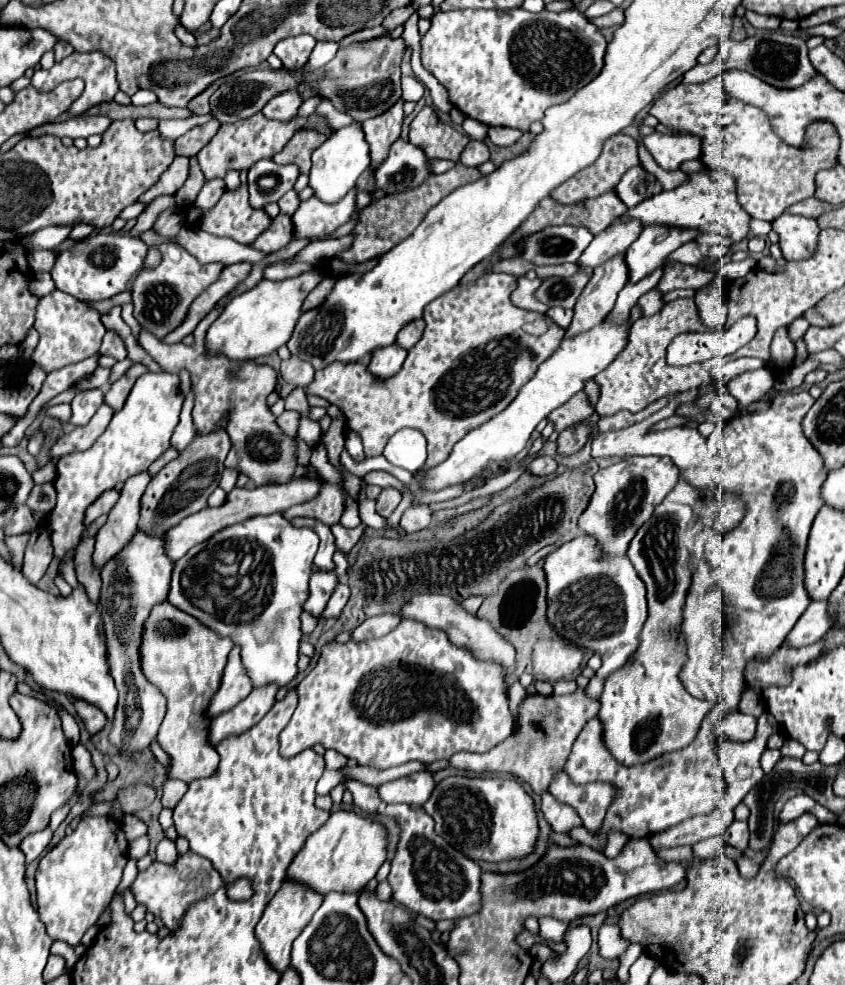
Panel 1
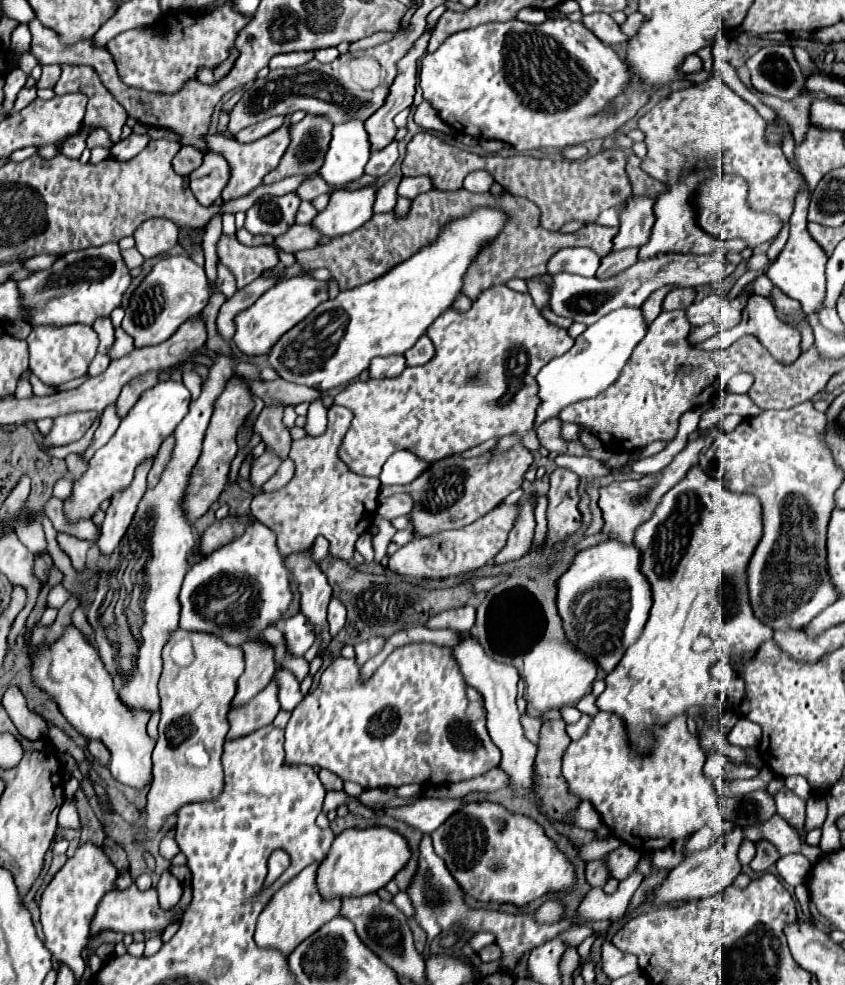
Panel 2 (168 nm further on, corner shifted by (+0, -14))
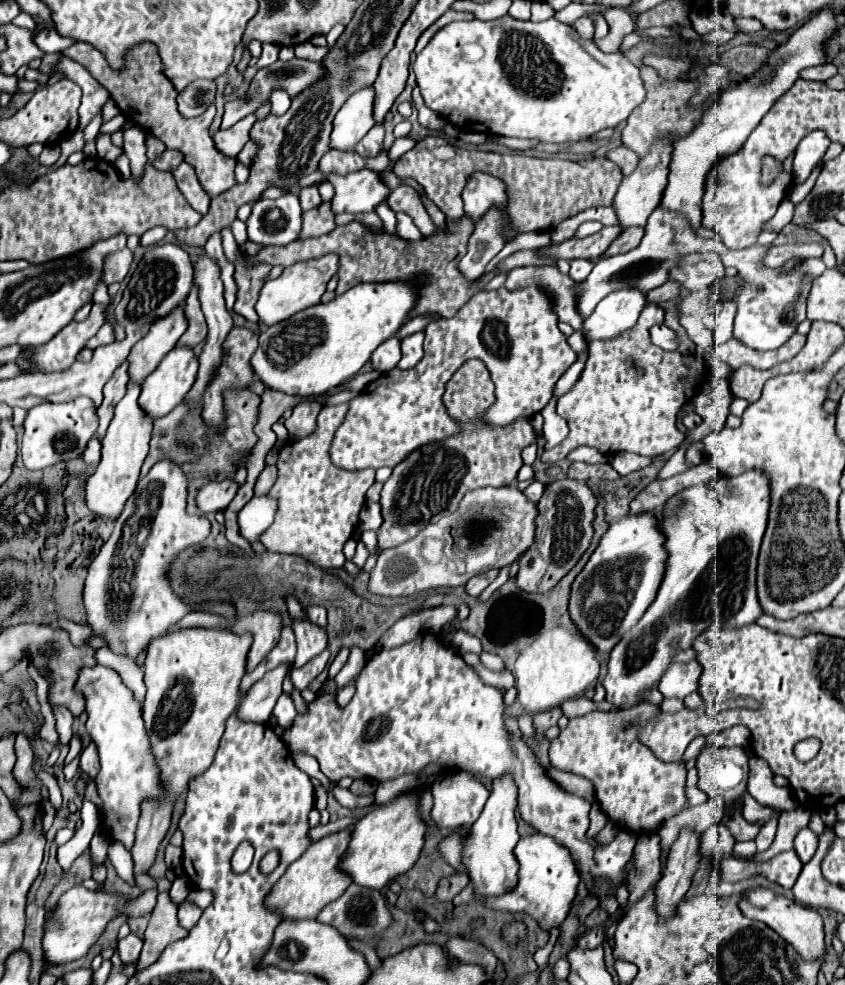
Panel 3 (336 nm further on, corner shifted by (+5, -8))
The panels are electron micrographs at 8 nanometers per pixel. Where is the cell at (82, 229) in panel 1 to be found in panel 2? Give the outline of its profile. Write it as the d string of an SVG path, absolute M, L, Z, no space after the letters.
M39 254L39 256L33 256L31 260L27 260L25 268L29 268L29 270L43 270L43 268L49 268L55 260L57 260L57 254Z

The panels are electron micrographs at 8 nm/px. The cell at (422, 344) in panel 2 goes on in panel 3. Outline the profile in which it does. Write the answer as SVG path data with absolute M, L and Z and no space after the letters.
M416 332L412 336L406 336L402 340L402 358L396 364L396 368L400 368L400 370L414 368L418 364L418 360L422 358L422 342L424 342L424 332Z

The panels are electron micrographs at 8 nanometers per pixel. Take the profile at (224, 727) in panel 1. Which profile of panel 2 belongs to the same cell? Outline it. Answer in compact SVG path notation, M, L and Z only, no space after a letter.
M269 682L265 690L261 690L253 700L249 700L245 706L237 706L229 712L229 734L227 738L239 738L247 736L267 724L271 724L279 712L279 700L277 700L277 684Z

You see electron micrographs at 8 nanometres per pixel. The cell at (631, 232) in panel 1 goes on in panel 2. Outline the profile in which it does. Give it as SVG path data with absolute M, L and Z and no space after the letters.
M631 196L625 202L625 206L621 210L619 232L613 238L615 246L611 248L611 252L625 250L625 248L631 248L631 246L641 248L643 244L649 242L651 228L653 228L653 222L655 222L653 204L655 204L655 200L645 198L645 196Z

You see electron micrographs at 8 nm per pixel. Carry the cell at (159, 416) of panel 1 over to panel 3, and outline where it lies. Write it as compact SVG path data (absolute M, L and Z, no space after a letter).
M176 346L172 348L164 360L158 364L158 368L142 382L142 392L138 398L138 404L150 418L162 418L166 416L176 404L182 402L182 398L192 388L198 374L198 356L194 354L194 348L190 346Z

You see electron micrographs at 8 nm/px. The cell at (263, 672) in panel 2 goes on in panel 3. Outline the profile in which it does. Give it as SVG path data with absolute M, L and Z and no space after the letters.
M256 610L252 614L240 616L234 622L232 630L238 634L250 632L254 636L254 644L248 652L248 670L252 670L278 644L278 636L282 630L282 616L276 610Z

